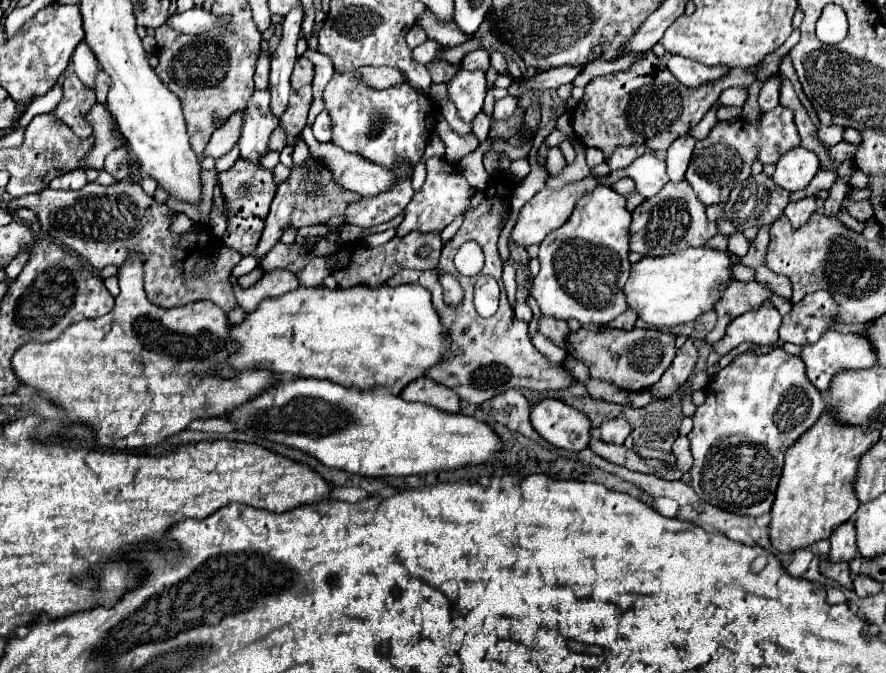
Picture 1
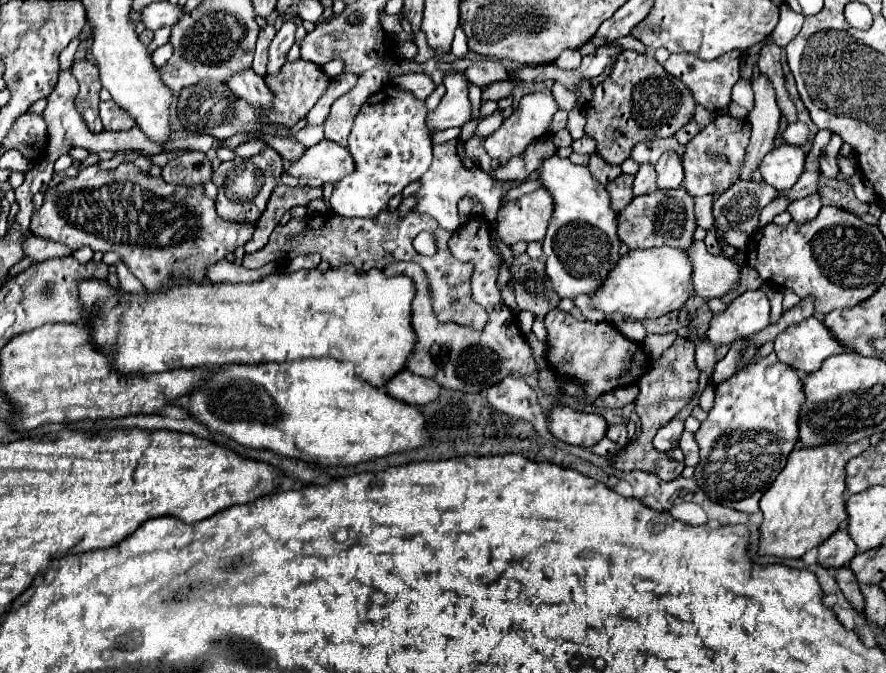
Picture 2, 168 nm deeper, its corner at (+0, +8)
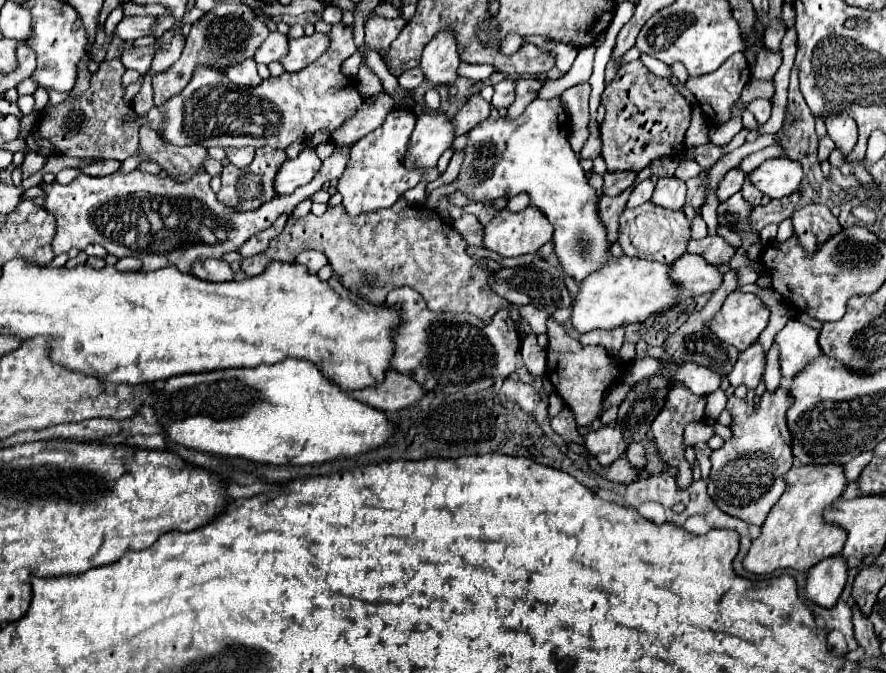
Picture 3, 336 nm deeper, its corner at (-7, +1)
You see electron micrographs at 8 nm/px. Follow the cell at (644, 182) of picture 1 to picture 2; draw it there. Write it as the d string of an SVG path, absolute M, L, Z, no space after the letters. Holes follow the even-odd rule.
M651 163L639 165L639 171L637 171L635 181L633 181L633 193L645 195L645 193L653 193L657 189L659 187L655 183L655 165L651 165Z

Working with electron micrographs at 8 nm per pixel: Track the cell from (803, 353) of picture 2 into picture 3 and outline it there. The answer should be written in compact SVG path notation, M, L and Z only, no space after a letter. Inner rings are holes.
M788 320L788 324L776 334L774 342L780 350L780 370L784 380L792 380L810 360L822 356L818 332L800 320Z

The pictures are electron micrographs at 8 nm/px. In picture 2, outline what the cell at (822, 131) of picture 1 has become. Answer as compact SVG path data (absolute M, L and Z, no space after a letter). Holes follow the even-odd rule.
M797 121L797 123L791 123L789 127L787 127L787 131L785 131L785 141L787 143L791 143L791 145L805 145L807 141L809 141L809 127L805 125L805 123L801 123L801 121Z

